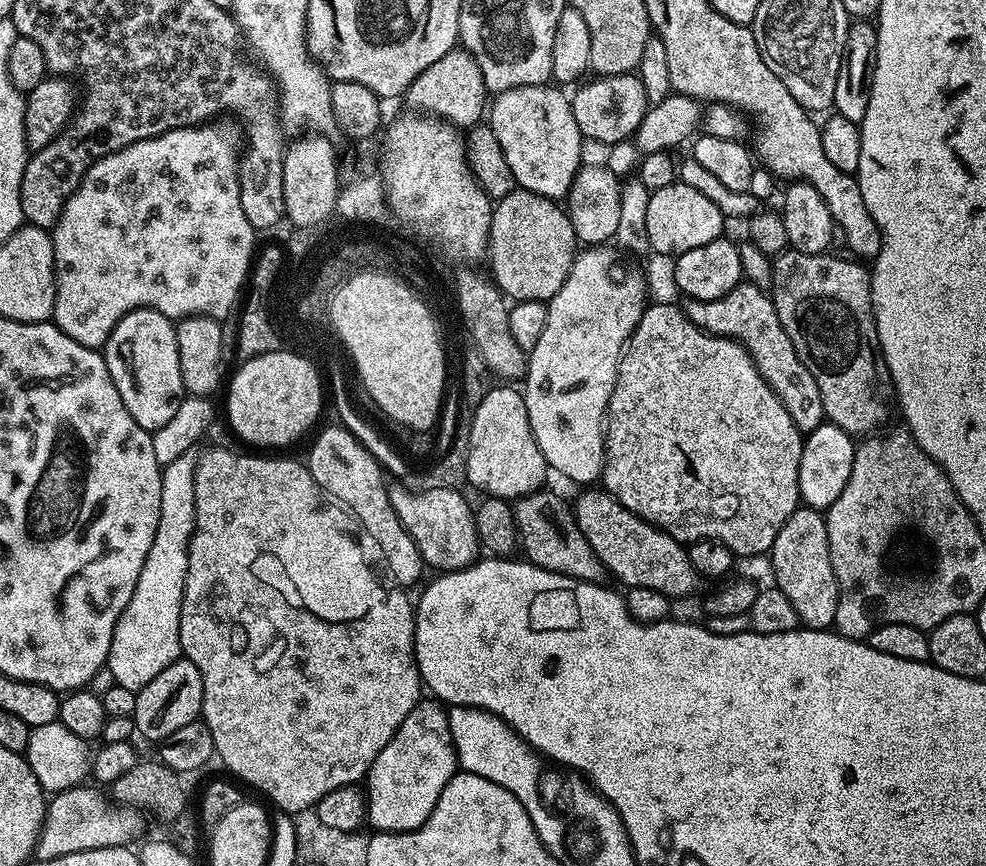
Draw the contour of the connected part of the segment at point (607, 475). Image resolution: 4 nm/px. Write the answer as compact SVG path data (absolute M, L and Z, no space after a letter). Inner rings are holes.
M652 304L645 307L638 326L620 358L620 369L616 371L616 385L608 403L606 417L606 435L604 438L604 471L602 473L603 491L609 492L626 510L641 518L655 528L661 528L666 534L681 542L693 540L721 540L737 557L760 556L771 553L774 538L778 538L778 530L786 526L786 518L801 507L802 501L798 490L798 462L802 462L804 436L794 426L790 414L786 414L786 406L770 390L770 386L758 374L744 345L729 336L715 336L712 332L704 332L684 313L683 307L677 304Z

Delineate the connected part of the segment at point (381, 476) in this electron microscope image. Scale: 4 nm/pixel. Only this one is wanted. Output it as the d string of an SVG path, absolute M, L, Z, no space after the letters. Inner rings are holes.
M343 426L335 427L324 428L317 434L316 441L313 442L312 449L309 450L308 457L306 457L306 463L310 474L314 478L314 482L318 482L318 486L325 496L339 502L344 508L348 509L351 515L359 522L359 525L361 522L373 542L380 547L380 552L384 555L384 564L388 567L389 574L400 583L397 585L408 586L404 584L416 583L419 585L421 583L420 575L426 572L426 565L422 554L418 550L418 546L414 542L414 538L410 538L410 534L402 526L402 522L398 518L394 506L390 506L390 498L388 497L389 485L387 483L384 484L384 480L386 481L384 469L360 445L358 438L354 438L354 434L350 434L348 429Z

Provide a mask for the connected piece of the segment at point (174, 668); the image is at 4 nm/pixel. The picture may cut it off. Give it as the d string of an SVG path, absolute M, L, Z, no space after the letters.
M186 659L175 660L158 674L151 682L146 682L136 693L134 714L131 716L136 724L136 731L148 740L159 742L170 738L181 726L201 719L204 710L204 691L202 690L202 674L198 674L198 666Z

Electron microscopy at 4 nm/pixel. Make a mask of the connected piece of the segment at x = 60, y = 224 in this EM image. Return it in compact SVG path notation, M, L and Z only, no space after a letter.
M212 127L175 128L163 132L161 136L146 138L142 142L134 142L122 150L106 154L88 167L82 182L64 204L58 222L50 230L56 267L56 297L51 323L60 328L62 334L70 334L70 338L74 338L74 342L82 342L82 346L100 350L121 318L139 308L158 310L158 314L167 316L173 322L182 321L188 316L213 316L221 321L229 313L230 306L238 304L241 299L240 287L246 284L254 264L254 253L258 248L258 243L256 244L258 232L250 226L246 210L242 206L240 197L242 176L239 174L239 166L236 165L236 148L218 129Z

